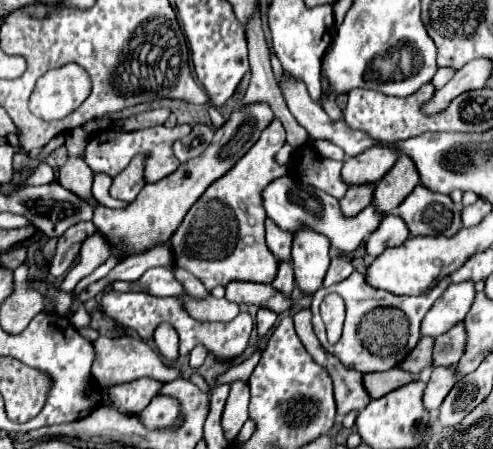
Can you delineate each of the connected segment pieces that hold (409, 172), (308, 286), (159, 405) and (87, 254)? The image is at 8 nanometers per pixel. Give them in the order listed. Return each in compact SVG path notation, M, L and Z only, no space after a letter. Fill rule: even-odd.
M399 156L395 166L375 184L373 190L373 206L381 214L391 214L395 208L411 194L411 190L419 184L417 172L407 156Z
M301 226L293 232L293 246L291 258L295 268L295 282L297 286L311 294L321 288L323 276L329 268L329 240L327 236L315 232L309 226Z
M155 396L139 420L147 430L177 430L183 426L181 402L171 396Z
M97 232L91 234L83 242L83 246L79 250L79 262L77 262L77 266L73 266L67 272L67 276L65 276L65 280L61 282L59 288L73 290L81 278L85 278L87 274L91 274L97 266L101 266L111 256L112 252L113 247L103 236L99 236Z

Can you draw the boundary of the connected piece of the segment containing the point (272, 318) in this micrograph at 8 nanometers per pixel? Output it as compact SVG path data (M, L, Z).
M259 308L257 312L257 330L259 330L259 336L265 336L277 322L277 314L267 310L267 308Z

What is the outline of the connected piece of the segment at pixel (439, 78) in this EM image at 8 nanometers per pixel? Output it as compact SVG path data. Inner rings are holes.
M439 68L439 70L437 70L437 74L435 74L435 76L433 76L433 80L431 80L433 88L435 88L435 90L443 88L443 86L453 78L453 74L455 74L455 72L453 72L451 68Z

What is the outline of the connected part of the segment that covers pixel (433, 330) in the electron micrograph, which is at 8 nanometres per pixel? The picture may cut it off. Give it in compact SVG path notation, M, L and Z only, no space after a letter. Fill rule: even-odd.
M471 282L451 284L445 294L431 306L427 316L421 322L421 336L437 338L451 330L455 324L463 322L471 308L471 300L475 298L475 290Z

